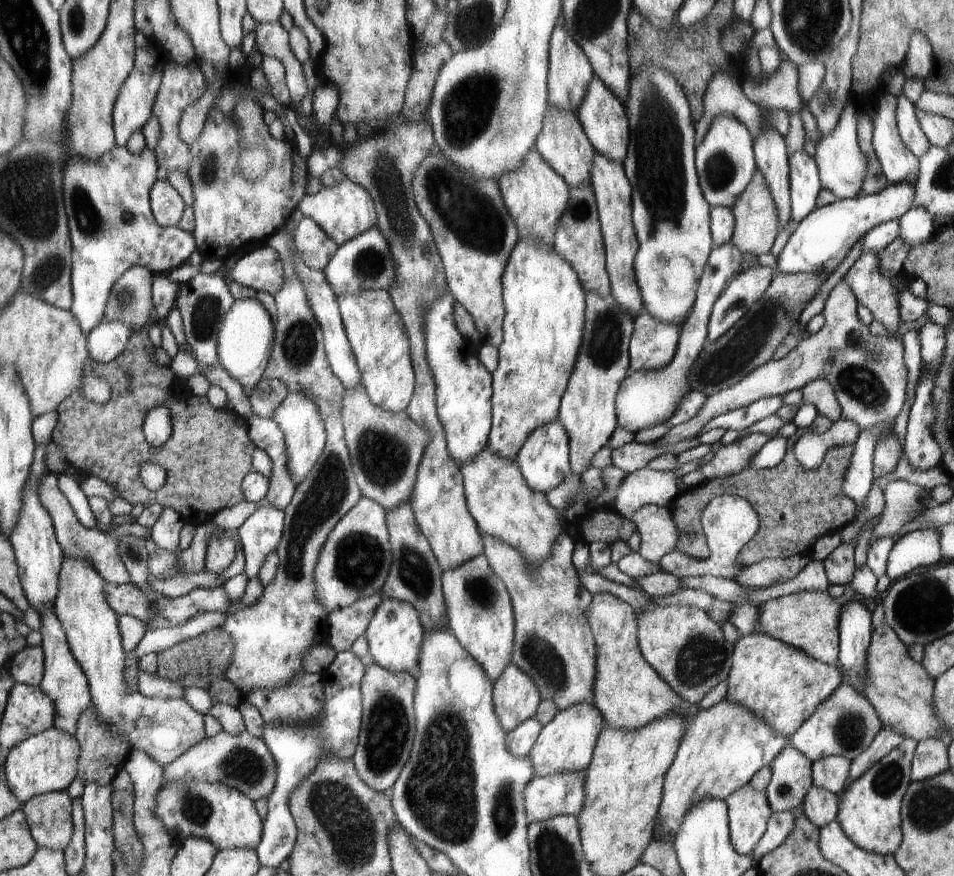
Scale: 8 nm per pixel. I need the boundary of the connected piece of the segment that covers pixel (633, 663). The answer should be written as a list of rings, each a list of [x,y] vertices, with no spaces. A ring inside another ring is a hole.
[[[606,592],[591,597],[586,618],[588,618],[588,624],[596,644],[597,665],[596,674],[594,674],[594,702],[603,715],[606,726],[622,730],[622,732],[630,732],[630,730],[638,730],[638,728],[650,724],[652,720],[662,720],[664,716],[670,715],[670,712],[682,714],[686,719],[686,724],[692,722],[699,707],[680,698],[644,660],[638,644],[636,611],[626,602],[618,600],[618,597],[612,596],[612,594],[606,594]]]

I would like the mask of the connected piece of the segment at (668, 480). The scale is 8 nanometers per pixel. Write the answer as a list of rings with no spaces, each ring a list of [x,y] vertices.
[[[699,458],[683,464],[676,471],[655,471],[646,467],[631,472],[618,486],[614,497],[614,510],[632,521],[634,512],[644,505],[668,506],[679,493],[676,479],[699,470],[699,466],[705,463],[704,458]]]

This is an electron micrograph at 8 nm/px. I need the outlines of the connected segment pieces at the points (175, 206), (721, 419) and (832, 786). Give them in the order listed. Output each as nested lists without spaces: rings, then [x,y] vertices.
[[[168,180],[154,183],[150,189],[150,202],[156,222],[166,228],[176,227],[186,210],[182,197]]]
[[[771,398],[753,402],[734,412],[729,412],[710,420],[708,424],[704,424],[704,428],[700,430],[698,437],[710,432],[710,430],[714,430],[714,428],[725,428],[726,430],[734,431],[742,430],[766,417],[776,415],[778,408],[782,408],[782,406],[784,406],[784,402]]]
[[[841,756],[816,760],[812,764],[812,782],[839,796],[848,782],[850,767],[851,760]]]

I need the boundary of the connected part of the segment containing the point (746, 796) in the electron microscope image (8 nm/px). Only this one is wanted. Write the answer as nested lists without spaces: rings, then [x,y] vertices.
[[[746,783],[728,796],[725,801],[732,846],[734,846],[734,850],[738,851],[738,854],[751,855],[754,852],[754,848],[756,848],[756,844],[758,844],[764,832],[766,832],[768,819],[773,813],[770,810],[770,806],[768,806],[766,794],[764,794],[764,791],[754,790],[749,783]]]

